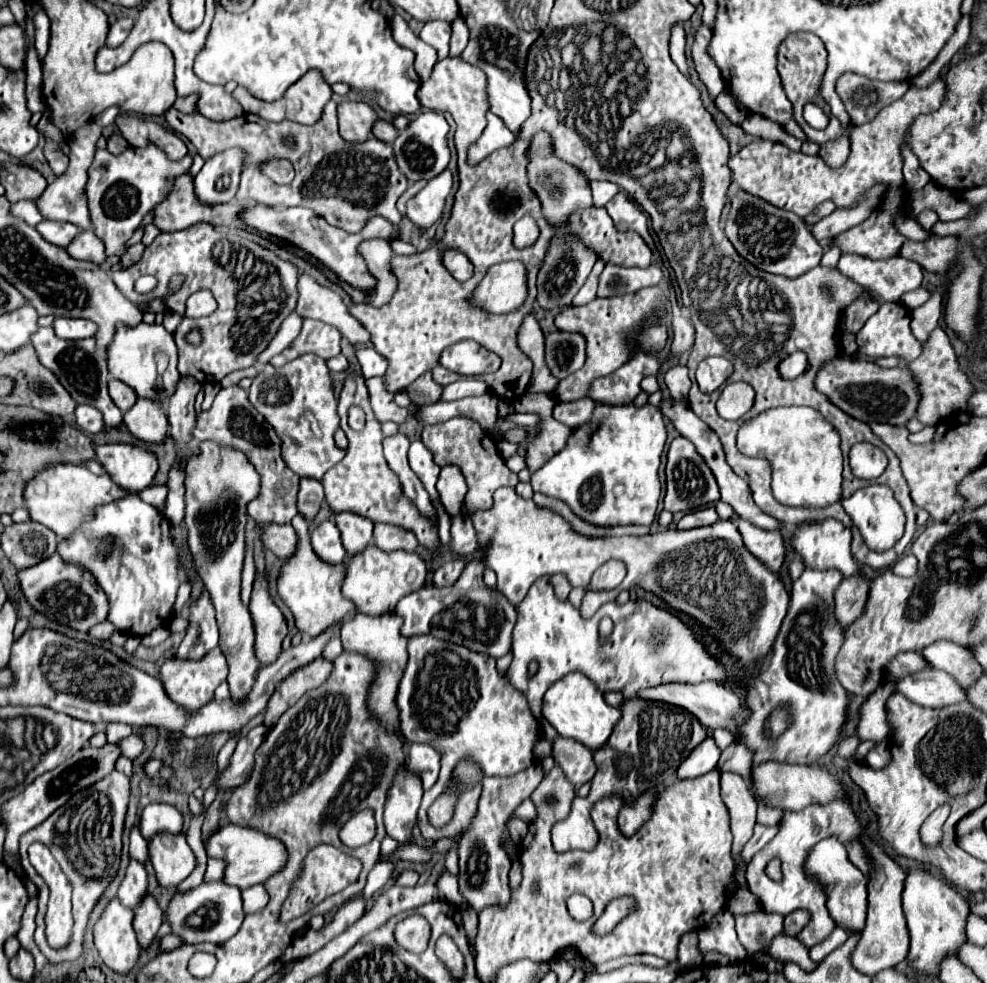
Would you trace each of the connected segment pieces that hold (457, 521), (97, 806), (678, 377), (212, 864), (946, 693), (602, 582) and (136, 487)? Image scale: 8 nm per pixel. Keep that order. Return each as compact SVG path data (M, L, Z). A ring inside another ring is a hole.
M460 514L460 516L452 518L452 544L450 544L450 548L456 556L470 556L476 552L478 538L476 538L476 530L472 526L470 516Z
M112 772L110 776L106 776L106 780L100 780L98 784L78 792L78 796L74 796L70 804L64 804L62 808L58 808L58 812L54 812L44 824L40 824L20 836L20 862L22 862L26 876L38 886L38 896L40 896L40 906L38 906L38 916L36 916L38 928L36 928L34 940L36 940L38 948L42 950L42 954L52 964L76 960L84 952L84 932L86 932L86 926L90 920L90 912L94 910L94 906L98 904L100 896L106 892L110 882L116 878L116 872L120 866L122 832L124 832L124 818L126 818L126 810L128 810L128 798L130 798L130 778L120 772ZM32 842L48 844L50 852L54 854L54 858L58 860L58 864L62 866L62 870L66 872L68 880L74 886L74 896L72 896L74 940L64 950L52 950L46 942L44 914L46 914L46 904L48 904L48 892L44 888L44 880L36 874L36 870L28 862L26 850Z
M672 366L672 368L668 368L664 380L666 380L670 396L674 400L686 400L688 398L690 378L688 378L688 368L686 366Z
M208 858L208 868L206 868L206 874L204 874L204 880L220 880L222 874L224 874L224 868L226 864L218 858Z
M934 668L898 680L898 692L916 704L930 708L944 708L968 700L964 686L960 686L950 674Z
M609 560L592 575L589 589L611 590L619 586L626 576L626 568L619 560Z
M134 444L98 446L96 460L106 468L116 484L132 492L140 492L150 486L158 472L156 454Z

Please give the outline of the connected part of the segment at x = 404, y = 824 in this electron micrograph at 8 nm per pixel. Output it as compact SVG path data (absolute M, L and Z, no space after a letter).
M402 766L396 772L394 784L390 788L390 800L386 800L386 808L384 808L386 832L398 844L408 844L412 840L412 828L414 828L416 820L418 820L418 808L420 808L422 792L424 790L422 790L422 784L418 784L418 776L410 776L410 772L406 772L406 766Z

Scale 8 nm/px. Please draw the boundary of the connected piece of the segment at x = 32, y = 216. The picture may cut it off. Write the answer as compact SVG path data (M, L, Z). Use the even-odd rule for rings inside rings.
M18 202L12 204L12 208L14 208L14 216L22 216L22 220L26 220L28 224L40 224L44 220L44 216L40 214L34 202Z

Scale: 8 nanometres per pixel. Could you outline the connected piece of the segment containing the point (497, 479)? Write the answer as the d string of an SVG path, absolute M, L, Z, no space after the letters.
M456 416L446 424L430 426L422 430L422 442L426 448L432 450L434 460L440 464L458 464L462 468L462 474L466 476L468 494L464 498L464 510L466 514L474 514L476 510L488 510L492 508L492 494L500 486L516 486L518 476L508 470L504 464L504 458L500 456L494 440L480 428L480 424L474 418Z

